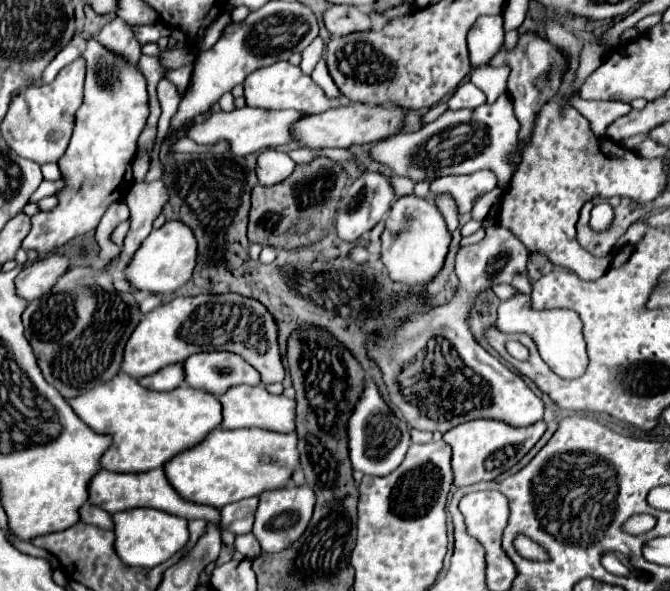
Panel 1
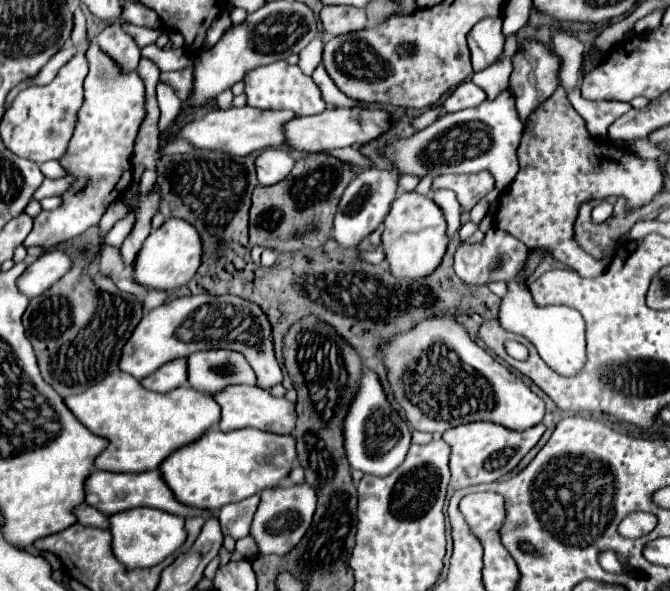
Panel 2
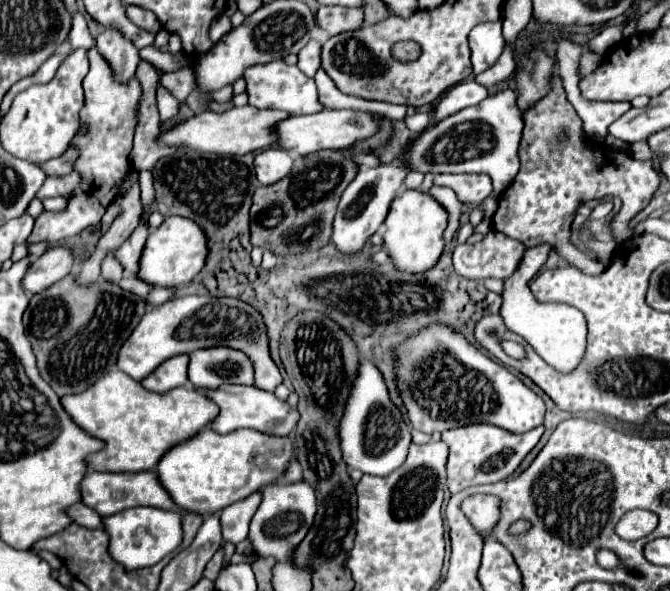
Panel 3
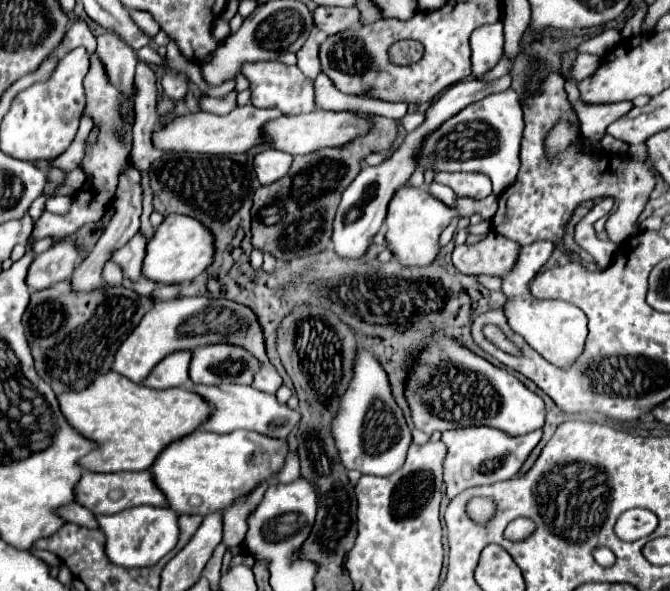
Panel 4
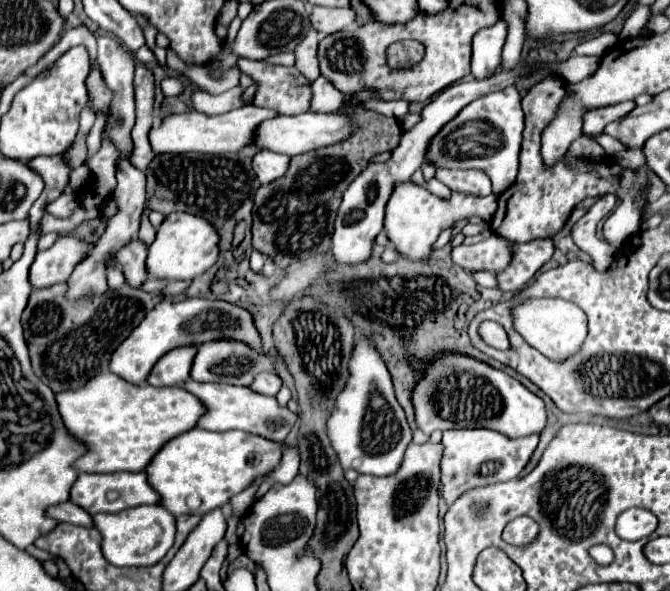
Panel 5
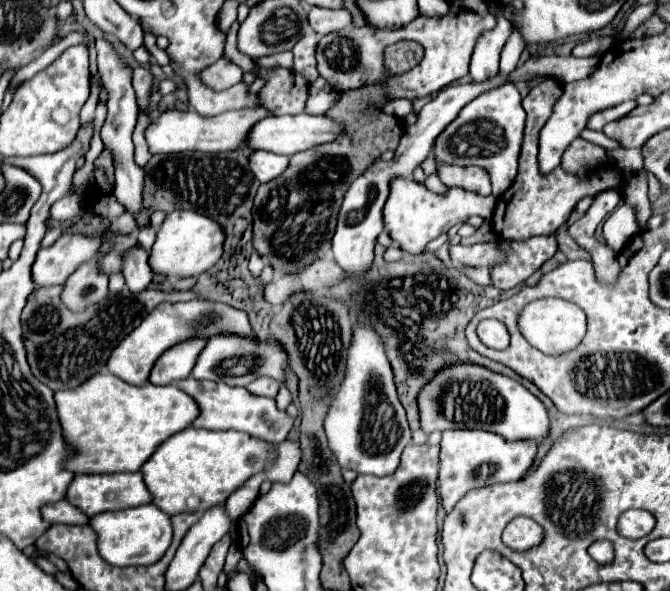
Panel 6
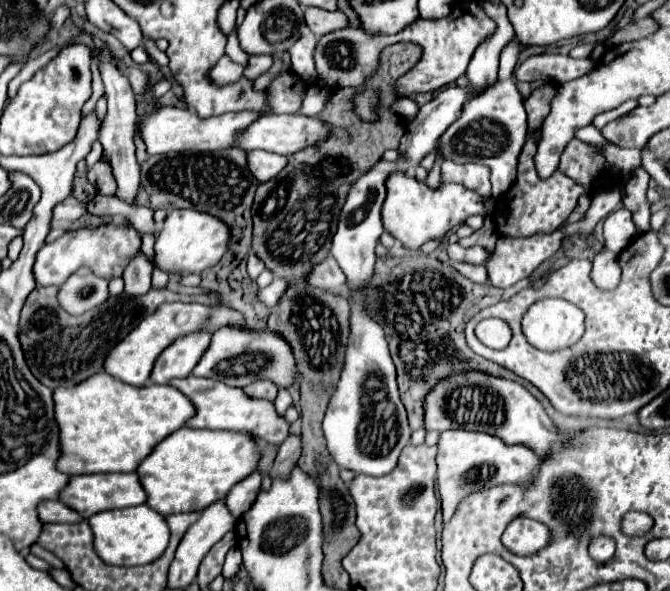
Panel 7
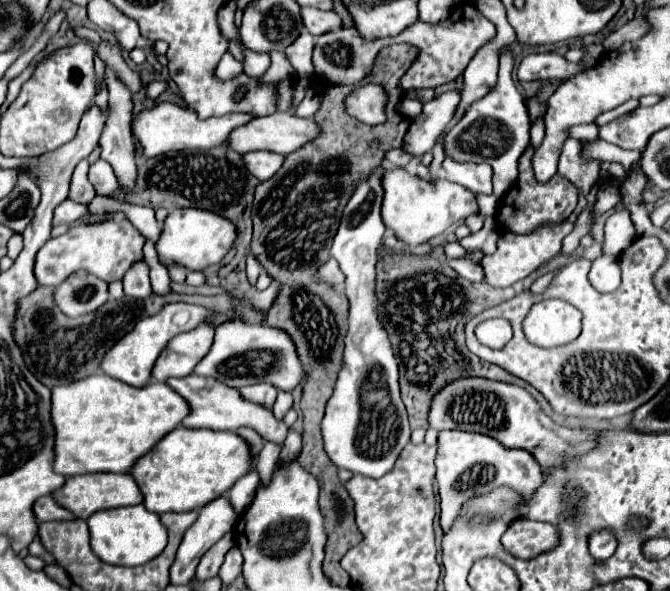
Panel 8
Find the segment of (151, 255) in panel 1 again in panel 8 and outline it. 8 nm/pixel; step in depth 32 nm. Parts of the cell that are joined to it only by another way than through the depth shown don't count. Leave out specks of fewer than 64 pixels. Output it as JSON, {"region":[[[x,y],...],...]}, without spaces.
{"region":[[[178,208],[168,214],[164,220],[162,236],[156,244],[160,262],[178,262],[184,264],[188,270],[204,270],[212,264],[218,264],[236,242],[236,226],[226,216],[220,216],[212,210],[202,208]]]}

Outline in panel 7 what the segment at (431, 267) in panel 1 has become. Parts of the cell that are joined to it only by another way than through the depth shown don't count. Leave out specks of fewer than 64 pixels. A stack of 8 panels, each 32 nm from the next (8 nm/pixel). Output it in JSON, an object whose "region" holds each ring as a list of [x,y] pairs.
{"region":[[[392,172],[386,182],[382,222],[384,228],[406,248],[420,248],[424,242],[444,236],[448,230],[462,224],[472,214],[484,214],[482,198],[460,184],[440,182],[440,186],[434,190],[426,182],[416,180],[414,176],[408,176],[404,172]]]}

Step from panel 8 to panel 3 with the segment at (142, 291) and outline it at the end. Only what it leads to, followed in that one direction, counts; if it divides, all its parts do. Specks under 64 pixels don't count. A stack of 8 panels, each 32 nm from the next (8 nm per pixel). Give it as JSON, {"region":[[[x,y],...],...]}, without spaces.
{"region":[[[140,224],[136,228],[136,232],[120,246],[120,250],[114,252],[114,256],[122,264],[124,272],[128,272],[132,276],[138,276],[138,270],[140,270],[140,254],[144,252],[146,238],[148,238],[148,228],[144,224]]]}

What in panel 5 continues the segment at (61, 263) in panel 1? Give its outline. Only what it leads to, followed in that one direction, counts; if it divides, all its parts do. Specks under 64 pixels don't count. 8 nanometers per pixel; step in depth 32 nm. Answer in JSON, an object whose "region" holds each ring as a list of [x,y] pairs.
{"region":[[[60,236],[54,246],[40,250],[30,268],[30,282],[34,288],[46,288],[58,282],[66,282],[72,270],[88,258],[94,242],[80,240],[76,236]]]}

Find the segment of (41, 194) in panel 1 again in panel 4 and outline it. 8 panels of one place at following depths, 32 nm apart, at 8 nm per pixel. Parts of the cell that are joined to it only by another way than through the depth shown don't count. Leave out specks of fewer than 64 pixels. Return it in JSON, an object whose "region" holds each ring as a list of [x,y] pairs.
{"region":[[[76,168],[66,174],[64,182],[60,186],[56,186],[51,182],[46,182],[42,194],[51,195],[74,195],[84,184],[86,175],[82,169]]]}

